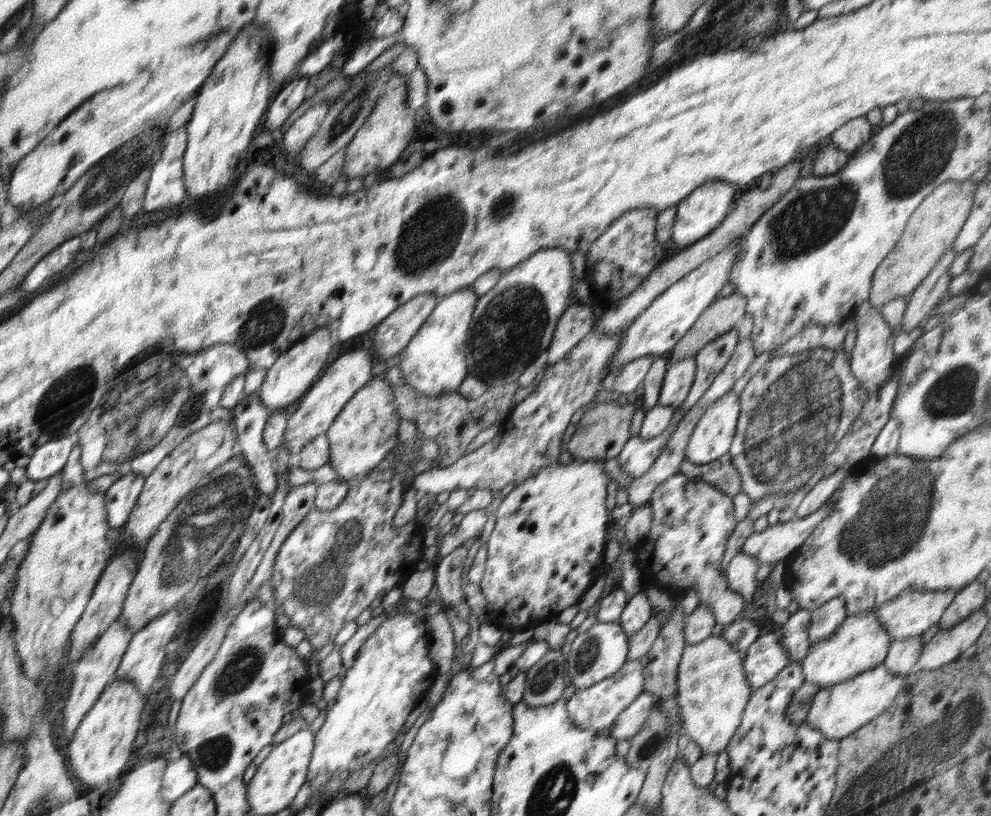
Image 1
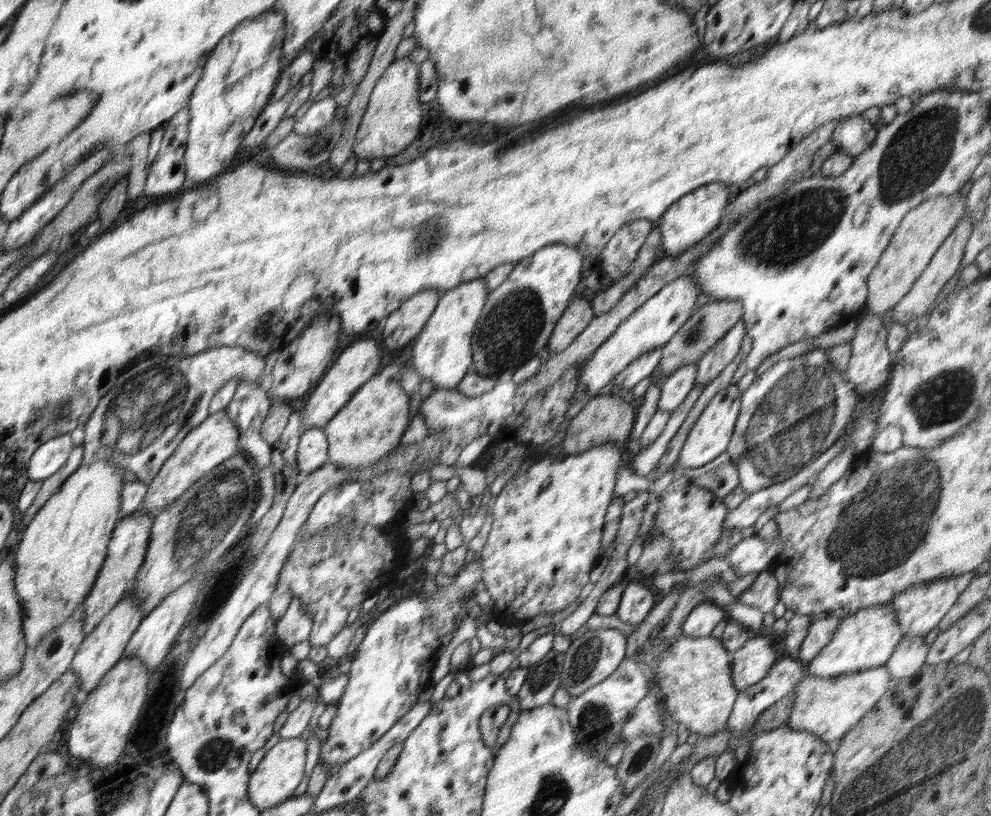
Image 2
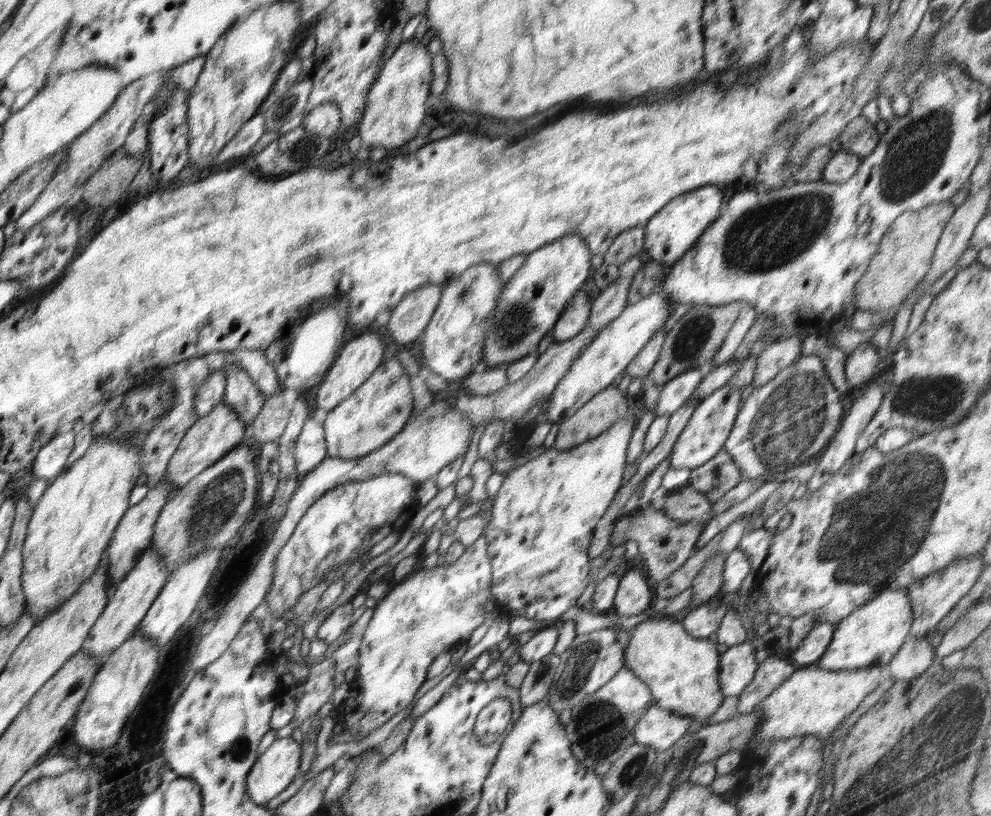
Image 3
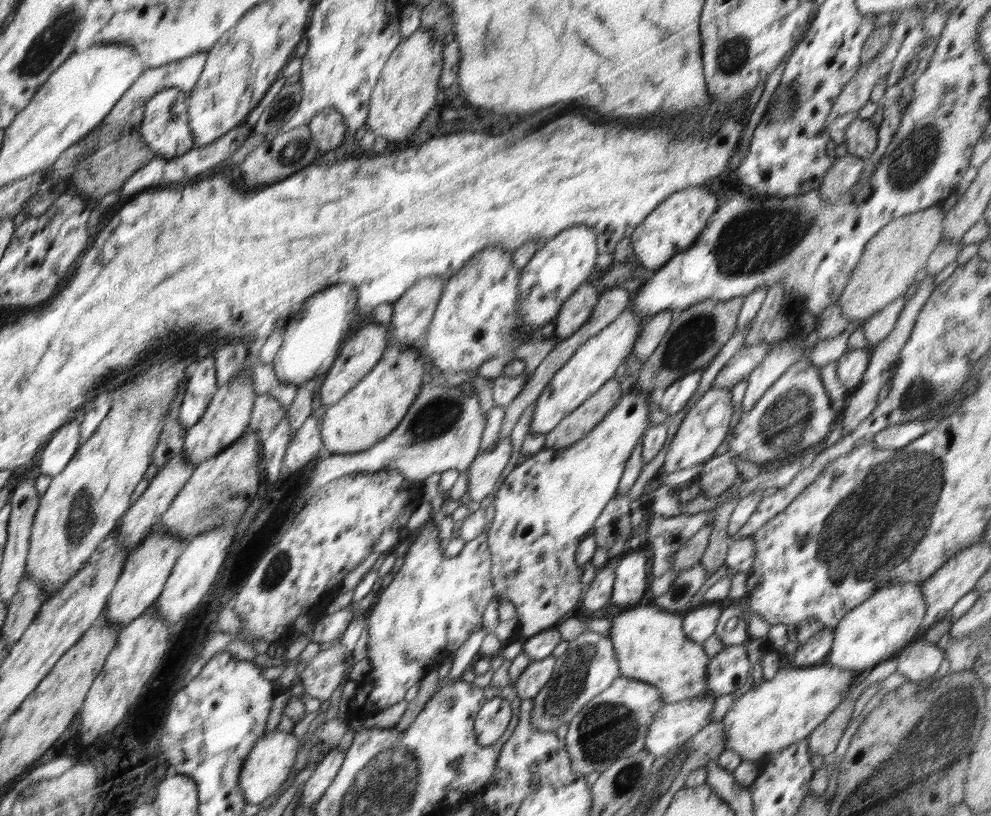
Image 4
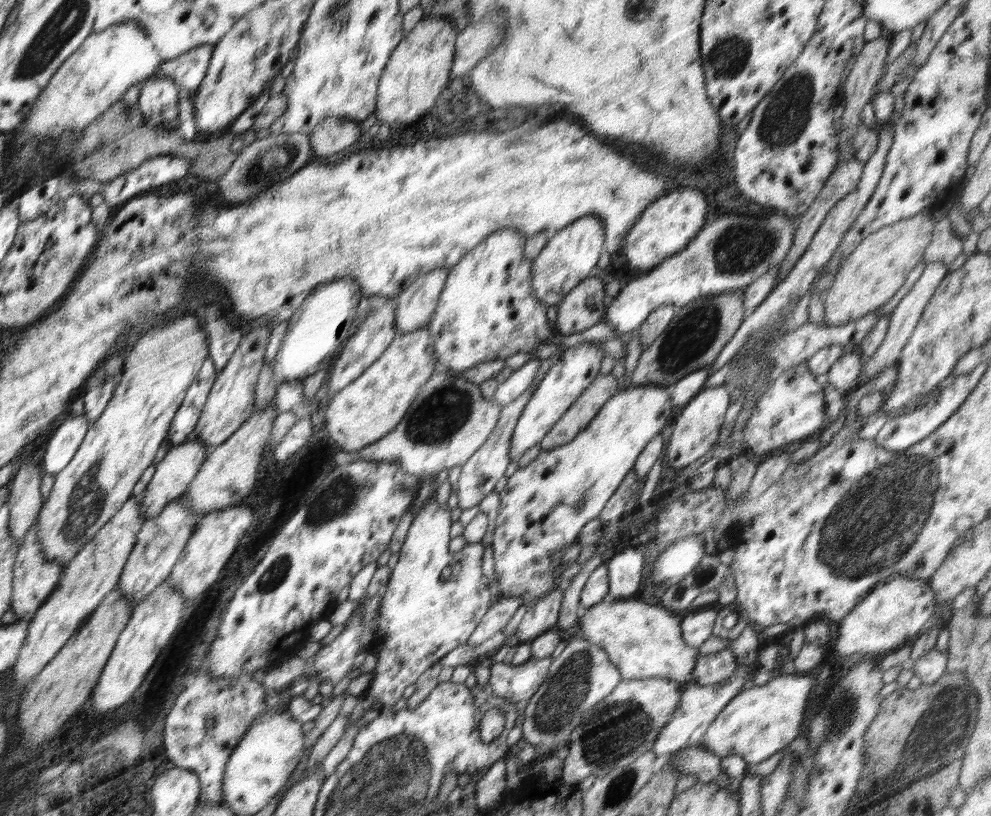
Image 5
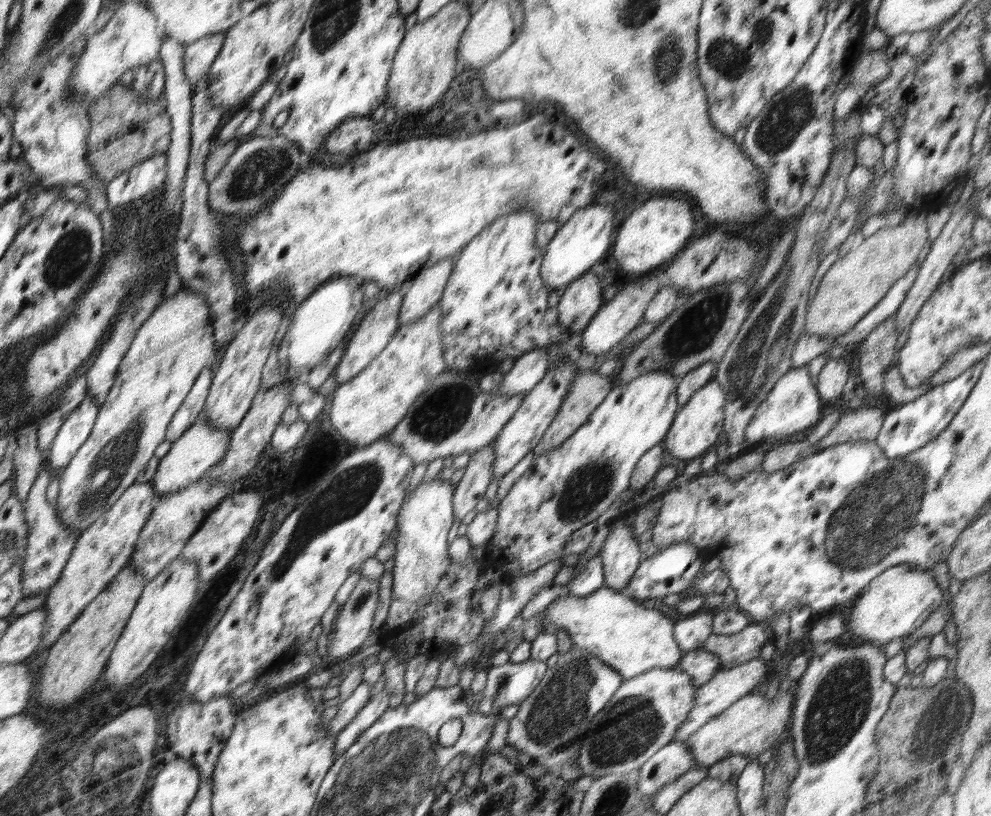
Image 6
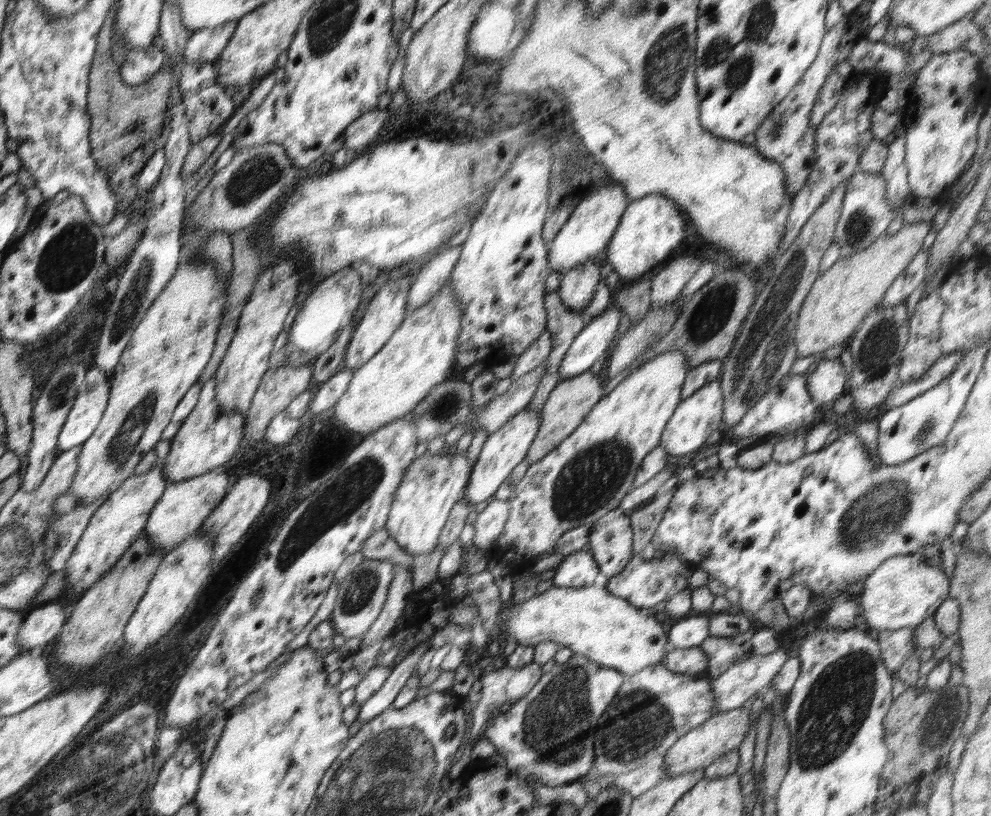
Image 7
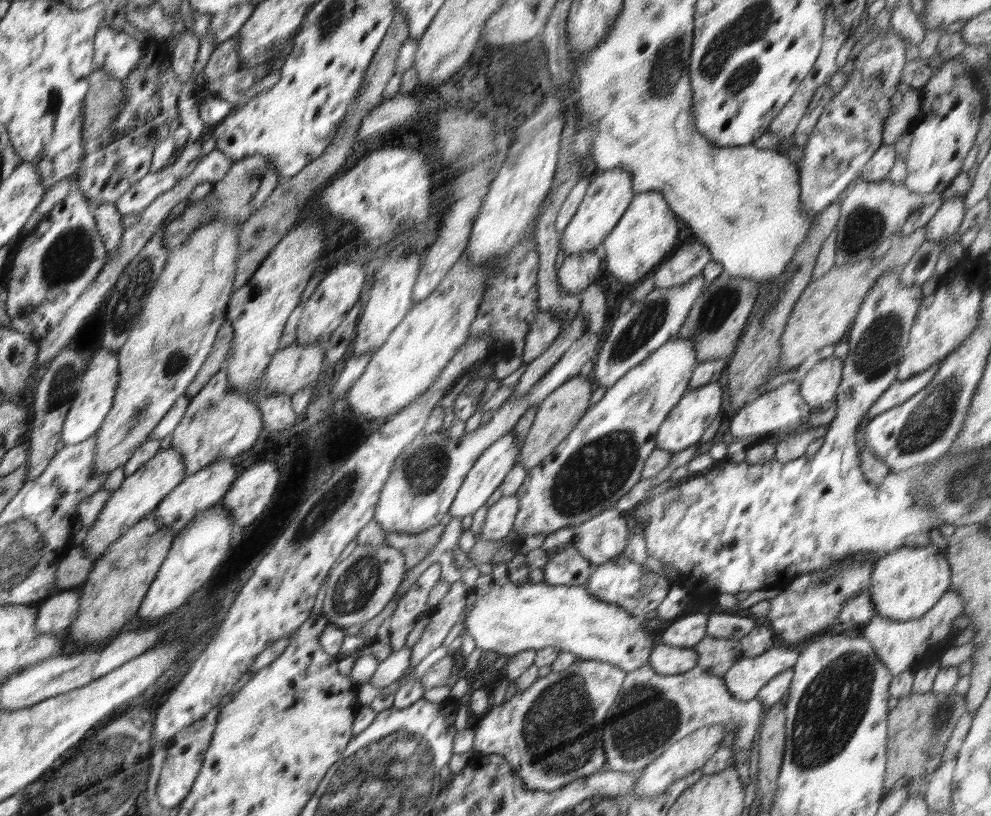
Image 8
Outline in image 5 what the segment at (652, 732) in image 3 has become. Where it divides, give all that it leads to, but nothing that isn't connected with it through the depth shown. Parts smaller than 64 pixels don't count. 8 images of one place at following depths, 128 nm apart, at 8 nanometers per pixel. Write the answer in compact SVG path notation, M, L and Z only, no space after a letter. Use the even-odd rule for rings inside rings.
M740 665L740 668L736 670L736 676L724 684L716 684L716 686L699 686L691 683L682 692L682 699L678 703L677 709L672 713L672 719L668 721L668 724L664 725L660 735L656 737L651 751L656 753L657 756L663 754L676 753L684 747L699 744L703 739L706 730L708 730L710 724L718 717L718 714L724 710L724 707L734 699L740 692L744 690L744 683L748 680L748 676L753 674L756 669L755 666Z

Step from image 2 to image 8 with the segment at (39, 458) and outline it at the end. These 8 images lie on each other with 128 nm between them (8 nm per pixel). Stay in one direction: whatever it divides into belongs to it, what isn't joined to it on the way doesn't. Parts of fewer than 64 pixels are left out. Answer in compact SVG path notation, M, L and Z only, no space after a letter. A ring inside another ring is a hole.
M101 346L94 354L92 361L85 367L85 373L77 390L77 395L68 410L61 432L61 445L75 445L90 439L102 426L106 415L112 408L118 388L119 350L111 351Z

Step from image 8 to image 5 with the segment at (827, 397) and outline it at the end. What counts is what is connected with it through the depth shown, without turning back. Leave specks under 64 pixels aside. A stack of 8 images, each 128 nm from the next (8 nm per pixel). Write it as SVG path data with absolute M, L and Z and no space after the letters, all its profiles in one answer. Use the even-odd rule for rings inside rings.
M854 353L842 355L821 377L822 383L827 382L832 388L845 392L852 390L855 388L854 380L858 378L862 368L862 359L864 359L862 356Z

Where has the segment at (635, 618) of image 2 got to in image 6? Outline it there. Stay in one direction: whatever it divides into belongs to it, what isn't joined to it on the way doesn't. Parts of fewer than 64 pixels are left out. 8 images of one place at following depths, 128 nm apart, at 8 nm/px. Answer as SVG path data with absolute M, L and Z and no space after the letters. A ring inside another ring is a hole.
M618 516L609 530L608 538L599 550L603 562L605 586L620 592L633 577L640 562L638 540Z

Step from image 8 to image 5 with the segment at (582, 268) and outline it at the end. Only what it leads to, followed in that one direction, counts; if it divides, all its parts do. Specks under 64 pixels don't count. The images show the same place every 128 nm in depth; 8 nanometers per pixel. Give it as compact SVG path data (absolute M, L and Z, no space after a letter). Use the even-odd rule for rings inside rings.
M595 274L585 278L580 284L577 284L568 294L559 302L557 306L558 321L555 324L556 331L562 335L578 334L583 330L597 325L604 316L607 309L604 306L604 283Z

